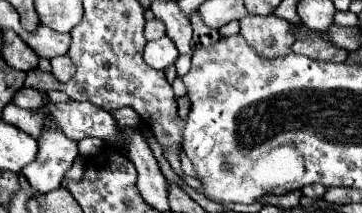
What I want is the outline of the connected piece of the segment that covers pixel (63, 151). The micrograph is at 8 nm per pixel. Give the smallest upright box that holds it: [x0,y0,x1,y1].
[21,115,77,193]

